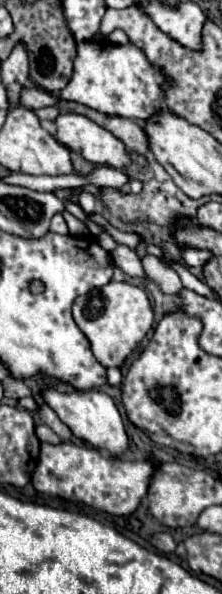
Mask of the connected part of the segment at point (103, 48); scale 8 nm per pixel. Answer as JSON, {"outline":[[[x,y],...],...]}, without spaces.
{"outline":[[[95,40],[95,42],[81,42],[77,46],[75,72],[69,84],[59,94],[51,94],[39,88],[25,88],[21,92],[21,102],[33,110],[43,106],[55,106],[61,100],[79,102],[105,116],[121,116],[145,122],[159,110],[167,108],[165,90],[171,86],[173,78],[169,78],[159,66],[153,66],[153,62],[145,58],[143,50],[137,50],[137,46],[133,44],[117,46],[107,40]]]}

